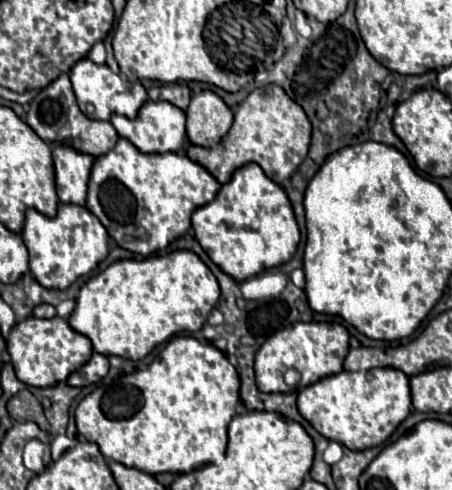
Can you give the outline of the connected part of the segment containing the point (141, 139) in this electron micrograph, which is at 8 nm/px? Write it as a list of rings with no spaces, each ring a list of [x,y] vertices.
[[[146,102],[140,108],[136,120],[128,120],[124,116],[112,116],[112,126],[116,128],[120,138],[130,140],[144,154],[164,154],[164,152],[180,152],[186,140],[186,116],[182,110],[168,102]]]

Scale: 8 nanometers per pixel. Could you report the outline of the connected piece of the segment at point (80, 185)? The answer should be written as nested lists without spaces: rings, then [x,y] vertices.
[[[66,144],[52,146],[56,168],[56,192],[62,204],[86,204],[86,184],[94,156],[80,154]]]

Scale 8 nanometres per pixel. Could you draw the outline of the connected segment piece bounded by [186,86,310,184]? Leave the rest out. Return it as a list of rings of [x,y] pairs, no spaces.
[[[264,86],[254,90],[240,104],[234,116],[234,124],[222,142],[218,142],[212,148],[192,144],[188,146],[186,156],[192,162],[204,166],[220,184],[228,182],[236,168],[250,162],[258,164],[270,180],[282,184],[286,178],[294,174],[294,170],[306,158],[308,144],[310,144],[310,122],[304,110],[298,104],[294,104],[280,86]]]

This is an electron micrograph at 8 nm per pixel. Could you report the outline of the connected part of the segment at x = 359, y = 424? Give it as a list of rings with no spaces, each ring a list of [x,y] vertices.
[[[374,368],[368,372],[340,372],[298,390],[298,412],[326,440],[350,450],[366,450],[384,444],[400,422],[410,414],[408,376],[396,368]]]

